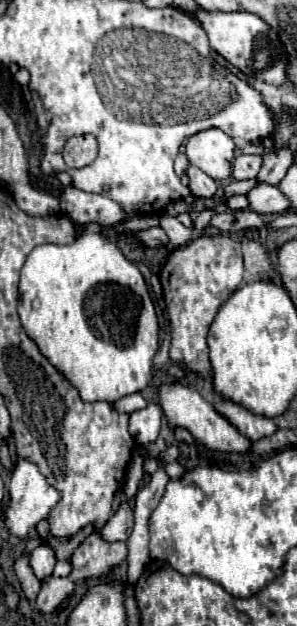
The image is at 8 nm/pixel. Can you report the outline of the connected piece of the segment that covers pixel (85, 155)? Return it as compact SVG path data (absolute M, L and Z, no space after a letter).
M93 135L71 137L65 143L63 159L69 167L85 167L85 165L93 163L95 157L97 157L97 141Z

